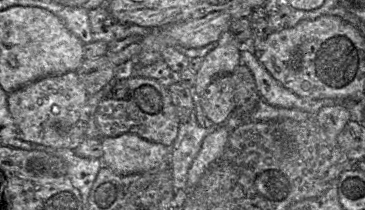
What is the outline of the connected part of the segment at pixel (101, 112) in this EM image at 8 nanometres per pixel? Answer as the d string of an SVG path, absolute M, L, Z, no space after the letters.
M120 68L113 80L116 80L116 85L100 101L95 113L99 138L132 133L150 142L171 147L177 137L180 122L168 89L155 79L121 73Z

